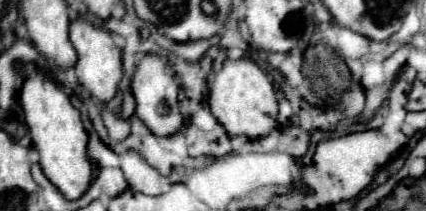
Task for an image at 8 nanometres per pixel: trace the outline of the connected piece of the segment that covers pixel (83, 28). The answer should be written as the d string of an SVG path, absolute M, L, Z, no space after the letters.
M76 19L70 25L70 41L72 41L72 45L78 53L78 61L76 61L76 67L74 67L78 81L100 103L112 101L118 93L118 83L122 79L122 51L116 47L112 35L106 33L104 29L100 29L100 27L84 21L84 19Z

